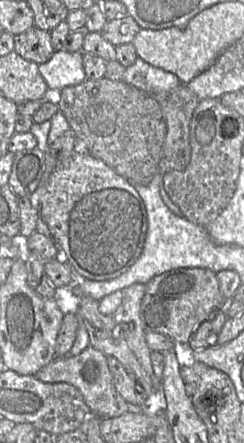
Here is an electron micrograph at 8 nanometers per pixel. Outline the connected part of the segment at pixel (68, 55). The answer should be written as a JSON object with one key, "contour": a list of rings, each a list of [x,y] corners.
{"contour":[[[56,51],[49,61],[38,65],[52,94],[68,86],[74,86],[87,79],[83,67],[83,52]]]}

